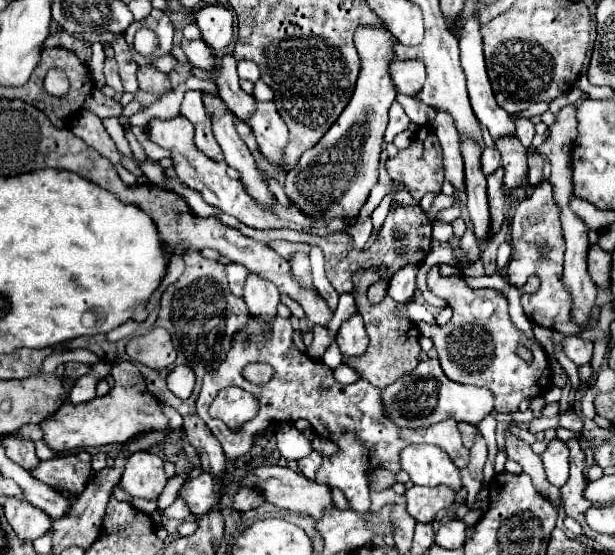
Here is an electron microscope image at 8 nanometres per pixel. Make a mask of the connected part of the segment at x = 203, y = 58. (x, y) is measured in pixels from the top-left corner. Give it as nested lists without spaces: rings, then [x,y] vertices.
[[[182,39],[182,51],[186,53],[188,61],[194,63],[196,67],[200,67],[200,69],[210,71],[214,67],[214,63],[216,63],[210,49],[208,49],[208,45],[202,39],[196,39],[196,41]]]

